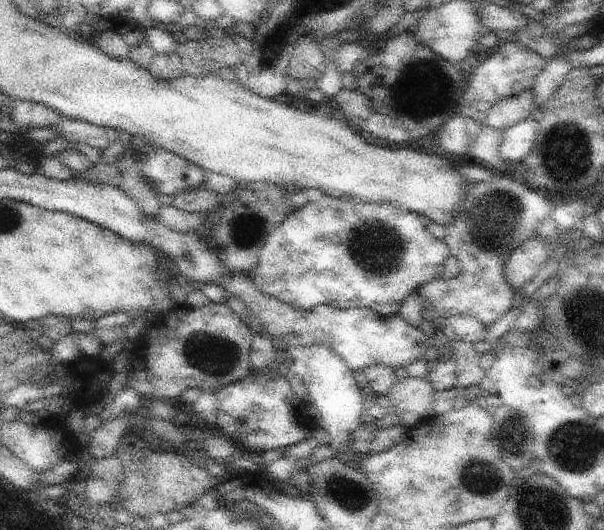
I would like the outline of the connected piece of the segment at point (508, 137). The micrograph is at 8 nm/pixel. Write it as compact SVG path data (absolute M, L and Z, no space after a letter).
M525 120L503 132L503 142L499 146L499 156L503 162L523 162L531 154L537 138L537 124L539 122Z

